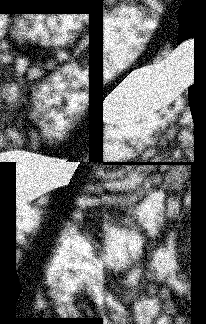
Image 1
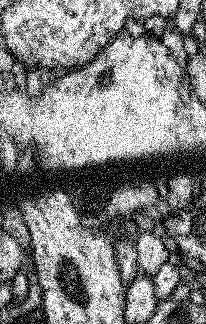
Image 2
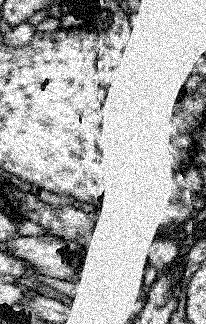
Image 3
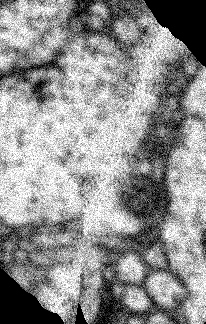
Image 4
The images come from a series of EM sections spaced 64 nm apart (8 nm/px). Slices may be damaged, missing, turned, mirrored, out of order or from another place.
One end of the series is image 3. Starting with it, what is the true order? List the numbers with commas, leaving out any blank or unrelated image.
3, 1, 4, 2

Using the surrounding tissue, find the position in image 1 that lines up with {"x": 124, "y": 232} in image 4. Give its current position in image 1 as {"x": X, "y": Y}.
{"x": 123, "y": 270}

